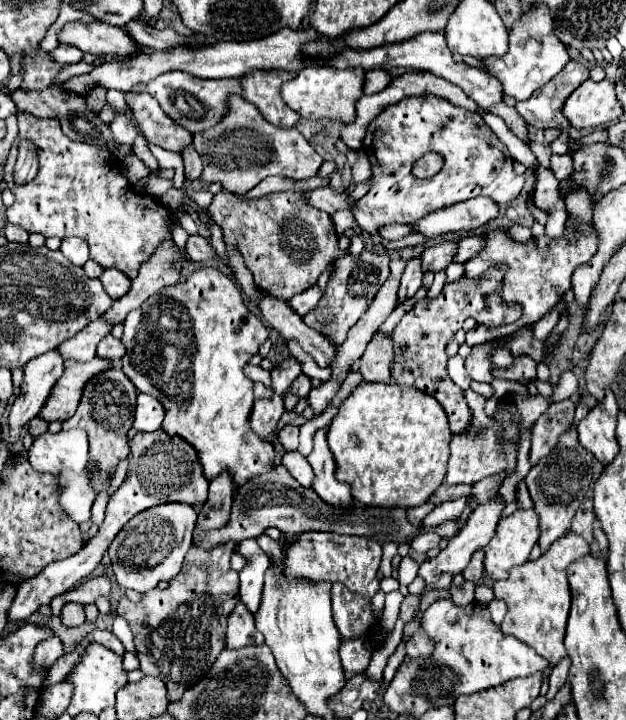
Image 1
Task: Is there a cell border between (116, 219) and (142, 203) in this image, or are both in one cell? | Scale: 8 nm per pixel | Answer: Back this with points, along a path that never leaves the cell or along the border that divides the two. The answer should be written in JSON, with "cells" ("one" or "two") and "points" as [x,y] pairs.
{"cells":"one","points":[[132,219]]}

